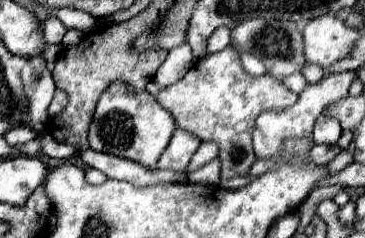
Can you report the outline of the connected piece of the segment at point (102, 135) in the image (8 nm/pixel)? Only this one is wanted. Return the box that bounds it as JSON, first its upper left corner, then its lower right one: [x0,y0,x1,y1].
[89,82,175,170]

